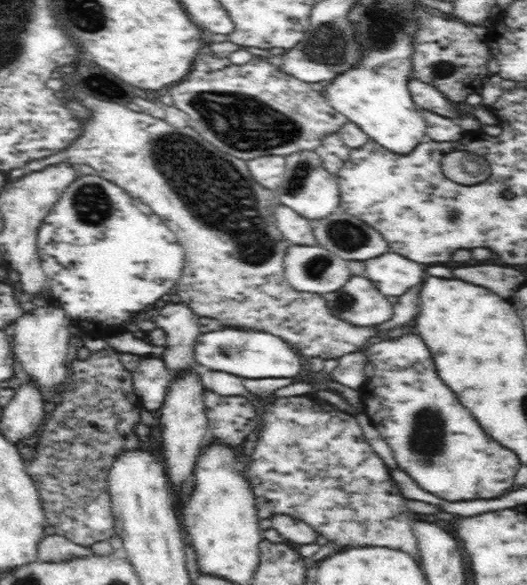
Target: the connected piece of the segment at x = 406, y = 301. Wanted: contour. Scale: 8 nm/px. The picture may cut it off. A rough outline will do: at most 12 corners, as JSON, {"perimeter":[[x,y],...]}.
{"perimeter":[[419,287],[392,304],[393,315],[380,323],[376,339],[412,324],[419,311]]}

